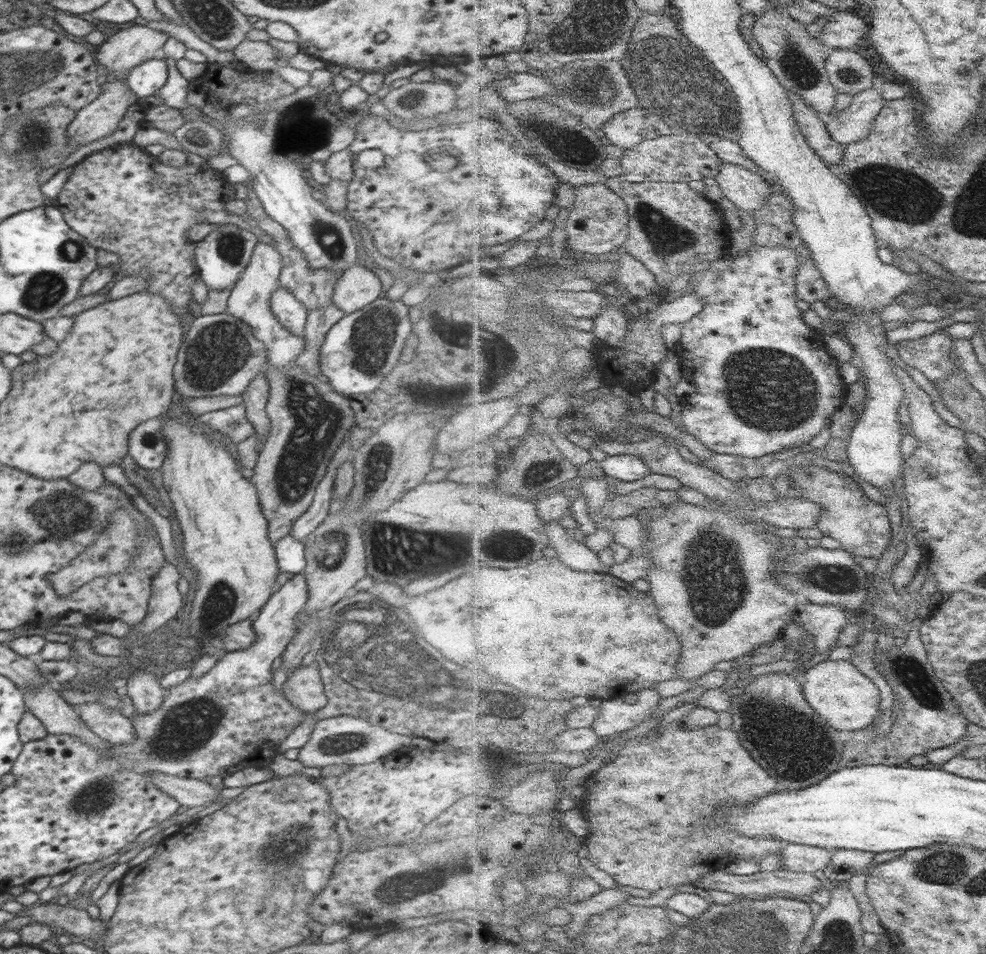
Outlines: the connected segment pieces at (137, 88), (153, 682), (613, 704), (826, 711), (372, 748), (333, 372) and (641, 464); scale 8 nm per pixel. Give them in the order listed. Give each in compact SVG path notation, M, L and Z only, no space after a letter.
M157 57L134 66L126 77L126 84L138 99L143 99L157 94L168 75L167 62Z
M136 671L128 678L123 692L126 692L132 699L137 714L154 712L163 703L166 690L160 687L159 680L160 677L148 671Z
M622 695L603 700L602 708L600 718L592 727L599 738L608 739L612 735L619 736L636 728L638 722L634 719L635 705L626 703Z
M824 658L807 673L804 692L811 705L840 731L860 731L874 724L882 710L882 694L878 684L868 678L856 664L848 660Z
M339 715L320 719L316 723L310 740L299 749L297 760L312 768L339 764L350 764L353 767L391 758L398 750L408 751L408 744L412 744L410 739L390 730L380 716L367 719L365 716Z
M384 295L371 305L344 315L330 328L319 354L322 374L331 388L348 398L356 394L371 396L399 360L406 339L410 338L412 324L407 316L408 306L402 300L393 300Z
M634 454L610 455L602 462L602 467L609 476L628 482L642 480L653 473L650 465Z

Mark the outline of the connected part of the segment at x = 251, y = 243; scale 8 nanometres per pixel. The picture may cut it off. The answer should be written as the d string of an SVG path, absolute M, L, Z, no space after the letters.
M217 224L203 240L196 242L194 257L198 267L198 274L208 289L232 290L240 273L250 264L253 249L258 245L258 239L252 231L248 231L234 224Z

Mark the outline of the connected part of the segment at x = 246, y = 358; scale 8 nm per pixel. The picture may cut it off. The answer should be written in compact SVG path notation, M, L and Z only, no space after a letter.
M230 313L222 314L211 314L208 316L200 316L195 318L194 322L190 324L190 329L186 332L186 338L183 338L183 342L180 345L180 350L177 352L176 362L174 365L173 375L174 375L174 390L182 397L191 398L203 398L203 397L220 397L220 396L237 396L242 395L252 379L258 374L258 364L260 362L269 362L266 350L262 341L258 340L253 333L253 330L248 326L243 320L238 317L232 316Z

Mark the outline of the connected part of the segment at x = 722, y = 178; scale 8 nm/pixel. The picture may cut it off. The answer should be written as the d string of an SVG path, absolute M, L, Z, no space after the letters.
M723 163L722 170L720 175L716 177L716 181L720 184L724 196L732 200L741 212L756 213L762 210L774 194L774 192L772 192L772 183L766 181L764 177L758 175L748 167L744 167L740 164Z

